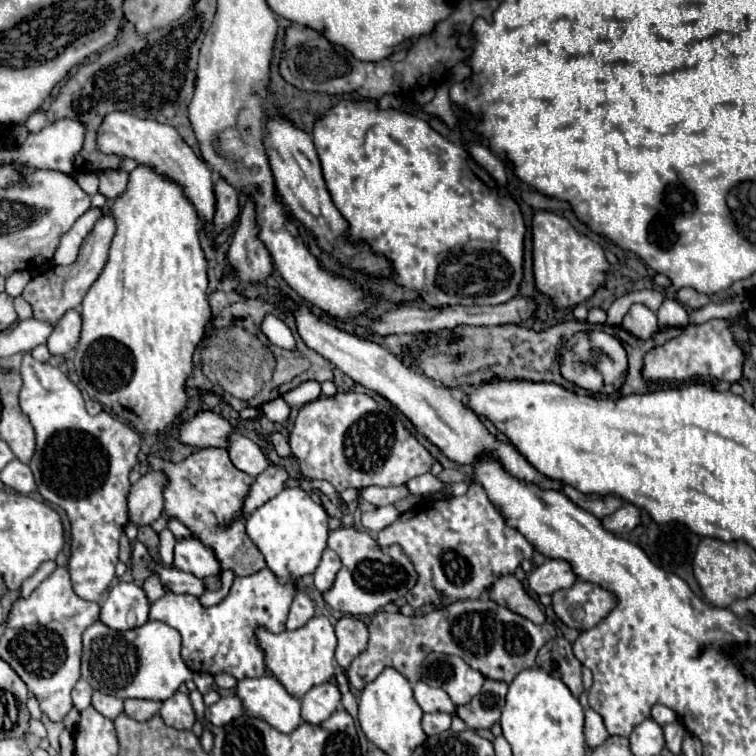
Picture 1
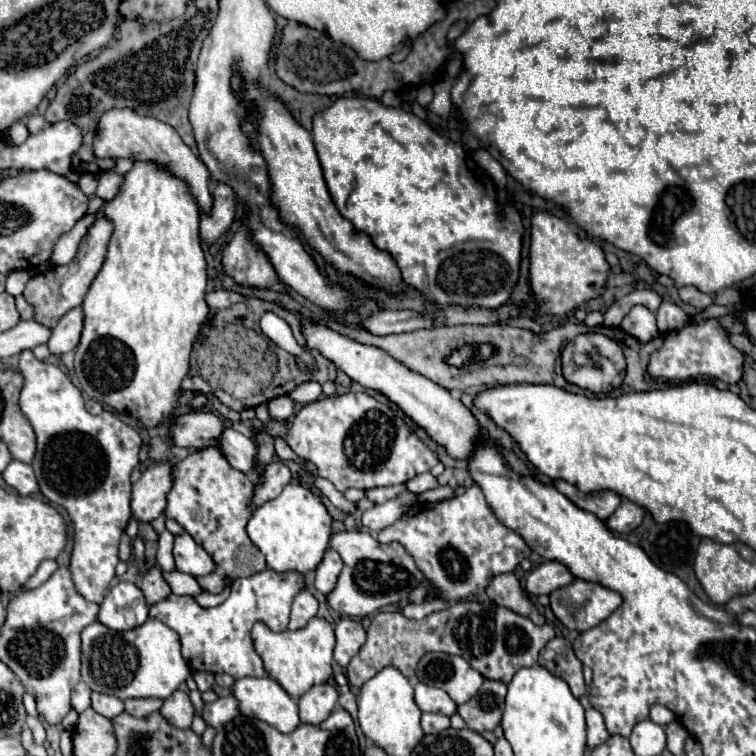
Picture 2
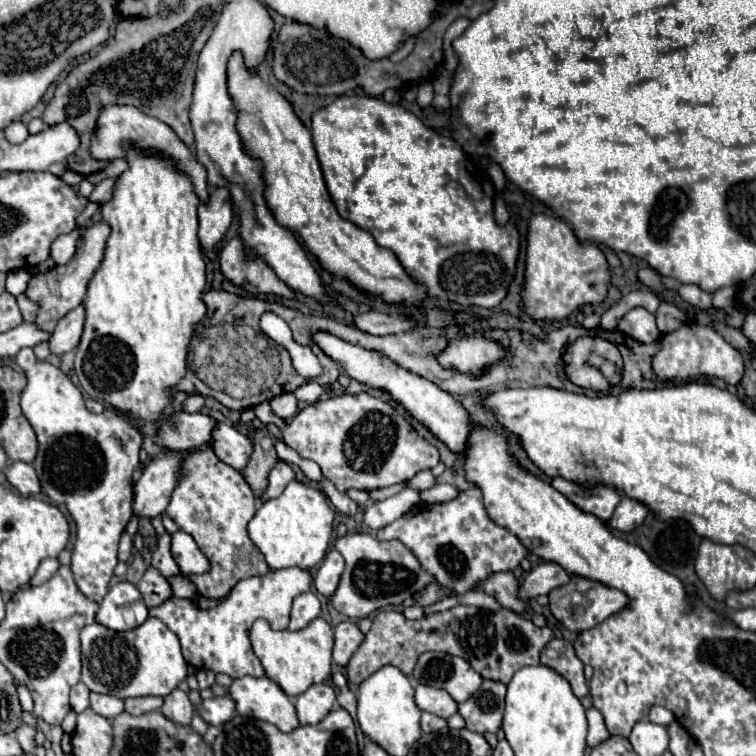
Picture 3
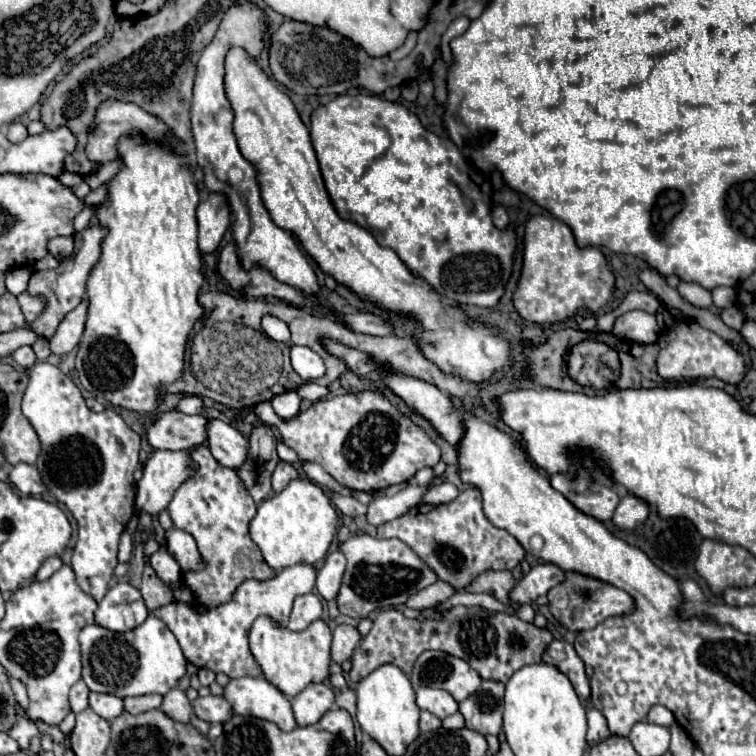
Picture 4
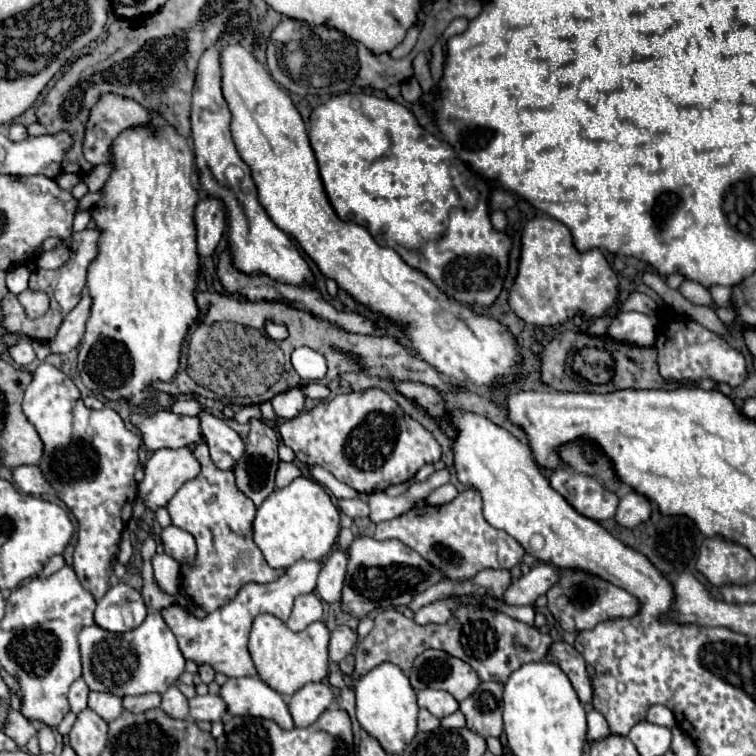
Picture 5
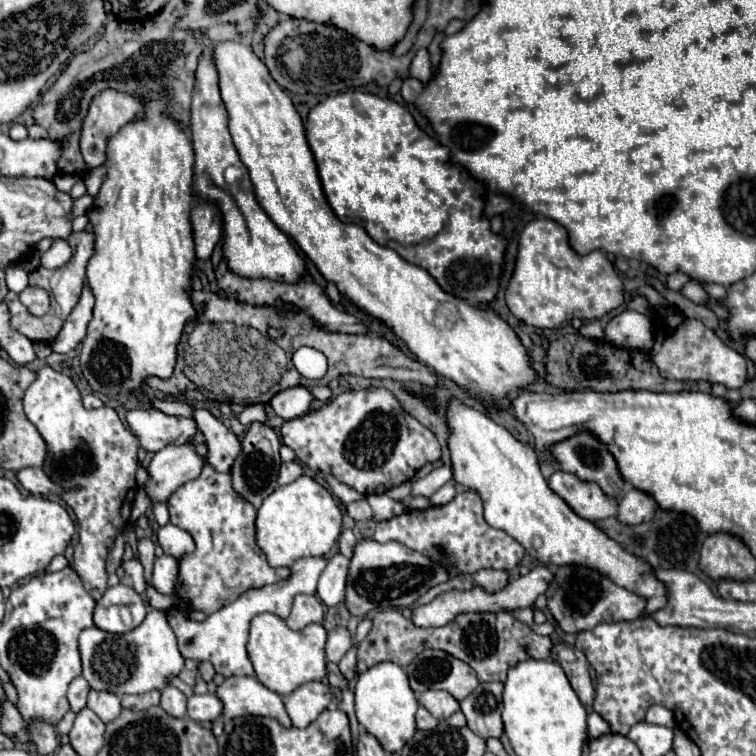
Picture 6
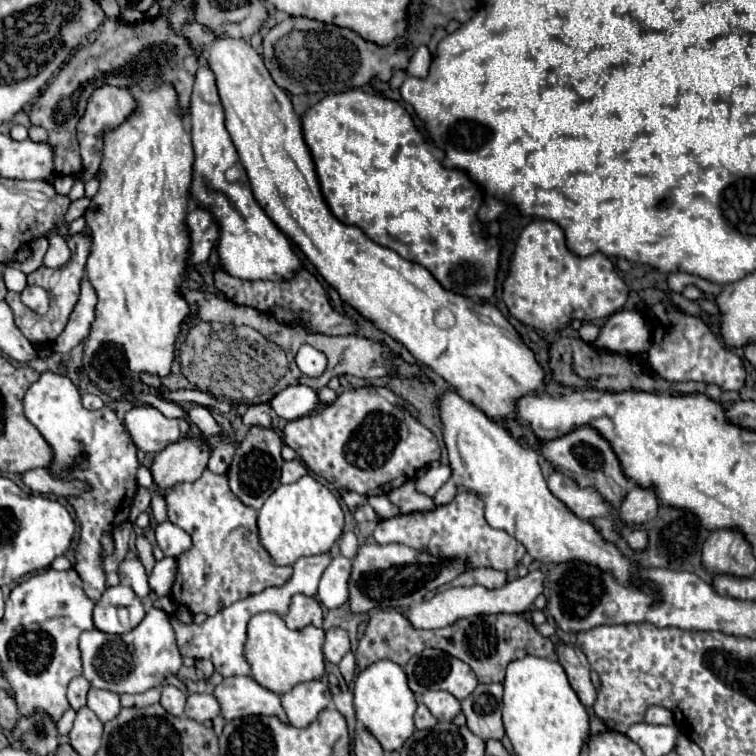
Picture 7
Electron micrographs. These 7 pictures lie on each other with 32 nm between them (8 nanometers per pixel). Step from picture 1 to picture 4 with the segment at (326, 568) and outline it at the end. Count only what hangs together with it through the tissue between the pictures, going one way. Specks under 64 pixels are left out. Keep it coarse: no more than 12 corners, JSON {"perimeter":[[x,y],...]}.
{"perimeter":[[340,550],[326,556],[318,570],[316,590],[336,600],[346,558]]}

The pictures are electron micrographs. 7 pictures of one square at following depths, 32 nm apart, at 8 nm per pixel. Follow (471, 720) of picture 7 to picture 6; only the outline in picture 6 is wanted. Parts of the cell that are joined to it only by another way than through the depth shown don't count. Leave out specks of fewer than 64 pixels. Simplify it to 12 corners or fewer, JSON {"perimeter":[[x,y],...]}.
{"perimeter":[[486,682],[460,702],[468,728],[500,738],[502,684]]}

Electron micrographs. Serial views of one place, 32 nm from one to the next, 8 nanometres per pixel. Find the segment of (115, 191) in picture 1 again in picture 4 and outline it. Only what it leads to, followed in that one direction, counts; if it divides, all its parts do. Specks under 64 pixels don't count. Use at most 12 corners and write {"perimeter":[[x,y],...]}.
{"perimeter":[[106,184],[84,198],[84,206],[96,206],[106,200]]}

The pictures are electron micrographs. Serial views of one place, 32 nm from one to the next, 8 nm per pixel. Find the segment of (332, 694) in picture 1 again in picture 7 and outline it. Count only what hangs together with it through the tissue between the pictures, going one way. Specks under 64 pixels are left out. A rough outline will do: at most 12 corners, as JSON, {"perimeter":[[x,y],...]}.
{"perimeter":[[322,680],[284,692],[288,722],[306,728],[330,704]]}

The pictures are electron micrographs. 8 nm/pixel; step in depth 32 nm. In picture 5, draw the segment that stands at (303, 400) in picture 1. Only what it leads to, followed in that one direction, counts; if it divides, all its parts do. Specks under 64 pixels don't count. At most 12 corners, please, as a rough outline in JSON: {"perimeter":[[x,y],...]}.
{"perimeter":[[322,384],[304,386],[304,394],[312,400],[326,400],[328,386]]}

